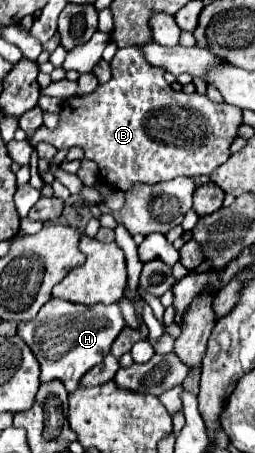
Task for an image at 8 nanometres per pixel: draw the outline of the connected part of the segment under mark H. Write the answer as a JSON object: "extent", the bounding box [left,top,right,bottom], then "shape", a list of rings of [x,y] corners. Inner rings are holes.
{"extent":[17,299,125,393],"shape":[[[51,299],[37,313],[33,321],[25,321],[17,325],[17,335],[29,345],[33,355],[41,367],[41,383],[61,381],[69,393],[79,387],[81,377],[95,365],[103,361],[109,353],[111,343],[117,339],[121,329],[125,327],[125,319],[121,315],[119,305],[73,305],[69,301]]]}

